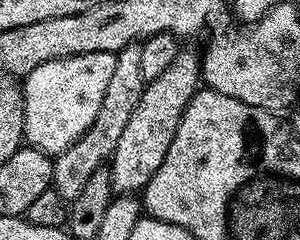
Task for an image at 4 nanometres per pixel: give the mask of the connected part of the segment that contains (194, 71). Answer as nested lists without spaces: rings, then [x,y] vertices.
[[[187,48],[180,49],[178,55],[167,68],[157,76],[157,80],[146,83],[143,95],[133,108],[133,116],[117,139],[117,148],[113,152],[109,169],[111,172],[111,189],[116,195],[134,195],[153,180],[153,172],[161,168],[165,152],[173,142],[175,129],[183,119],[183,109],[201,86],[201,58],[198,53]]]

